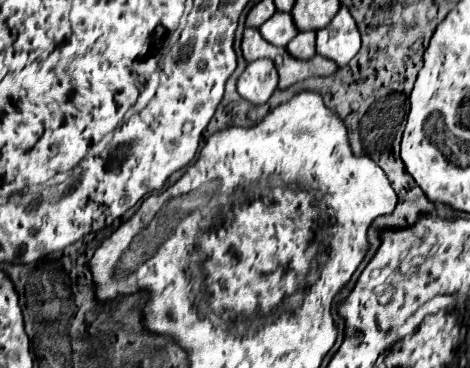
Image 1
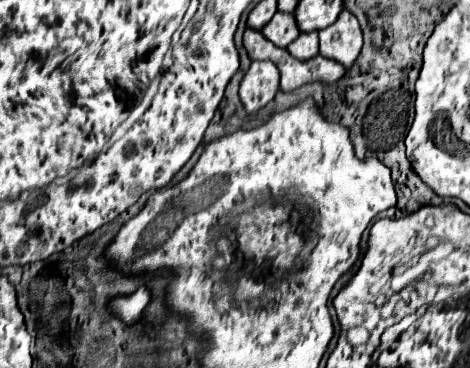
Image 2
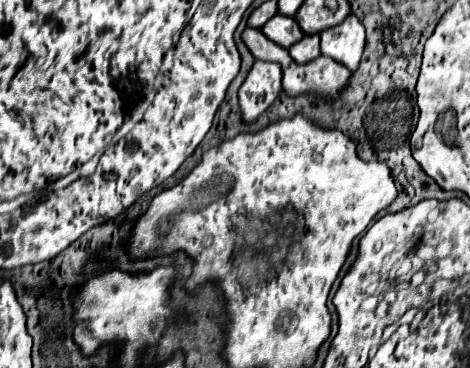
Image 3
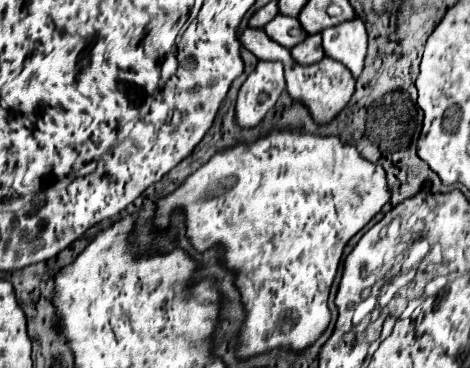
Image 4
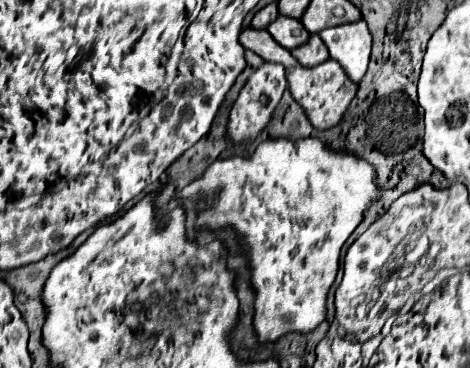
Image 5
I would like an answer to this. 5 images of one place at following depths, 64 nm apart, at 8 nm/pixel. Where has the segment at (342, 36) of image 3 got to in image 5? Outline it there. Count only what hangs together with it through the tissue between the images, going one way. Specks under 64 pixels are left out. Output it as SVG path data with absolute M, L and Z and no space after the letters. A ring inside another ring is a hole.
M364 20L352 24L340 24L320 32L320 38L330 50L330 58L336 60L352 82L360 82L368 70L372 34Z

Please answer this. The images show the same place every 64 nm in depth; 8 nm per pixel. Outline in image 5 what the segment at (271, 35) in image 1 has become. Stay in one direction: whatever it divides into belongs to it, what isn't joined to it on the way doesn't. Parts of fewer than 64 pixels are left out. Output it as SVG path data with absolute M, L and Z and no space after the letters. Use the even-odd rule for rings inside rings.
M278 16L266 30L272 34L272 38L280 46L284 46L288 50L294 50L294 48L306 44L310 38L310 32L302 26L302 22L296 18L288 18L288 16Z

